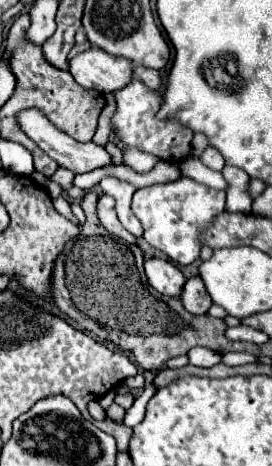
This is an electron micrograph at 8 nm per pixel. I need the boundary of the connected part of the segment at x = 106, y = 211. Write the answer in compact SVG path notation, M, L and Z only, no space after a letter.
M101 196L99 202L97 202L97 214L99 214L99 220L101 224L111 232L115 234L117 238L123 238L125 242L135 242L135 236L129 234L119 218L117 218L117 212L115 212L115 204L113 204L113 196Z

